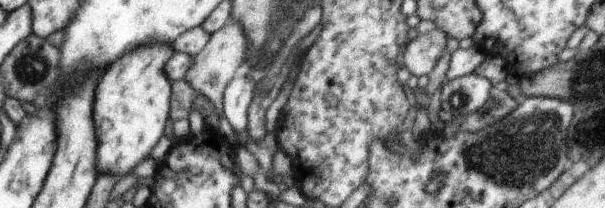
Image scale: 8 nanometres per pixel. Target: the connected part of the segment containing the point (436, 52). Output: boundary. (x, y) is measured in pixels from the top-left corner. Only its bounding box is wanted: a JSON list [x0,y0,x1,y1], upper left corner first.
[404,29,446,77]

